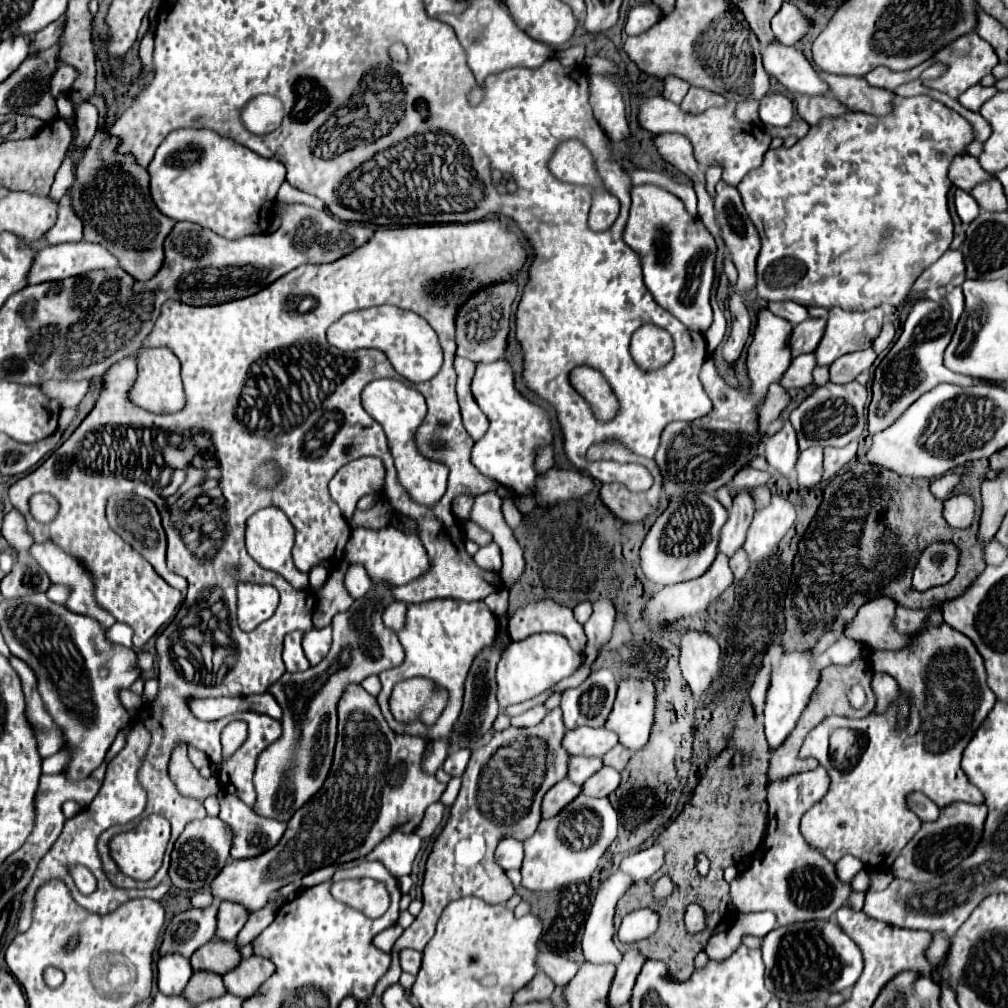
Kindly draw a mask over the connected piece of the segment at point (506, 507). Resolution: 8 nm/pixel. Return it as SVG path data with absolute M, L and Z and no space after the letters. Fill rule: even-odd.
M504 498L504 502L502 502L502 512L504 512L504 520L506 520L506 524L508 524L510 528L516 528L516 526L520 524L522 514L520 514L520 510L514 506L514 502L510 502L510 498Z

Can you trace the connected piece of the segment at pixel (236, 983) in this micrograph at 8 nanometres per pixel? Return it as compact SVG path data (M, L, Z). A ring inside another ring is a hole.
M254 954L242 960L228 974L224 974L224 984L230 994L236 994L240 998L250 998L256 994L262 982L268 980L272 974L274 974L272 962L268 958L260 958Z

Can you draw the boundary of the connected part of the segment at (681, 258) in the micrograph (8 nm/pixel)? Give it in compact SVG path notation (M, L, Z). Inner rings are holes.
M634 186L624 242L640 256L644 282L654 300L674 314L691 332L704 333L708 330L712 324L710 294L716 276L714 262L718 246L712 234L702 226L700 218L692 216L678 196L660 186Z

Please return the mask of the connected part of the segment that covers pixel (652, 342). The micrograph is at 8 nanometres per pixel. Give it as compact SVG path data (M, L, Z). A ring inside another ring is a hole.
M646 324L634 332L630 354L642 370L658 370L672 360L672 336L658 326Z

